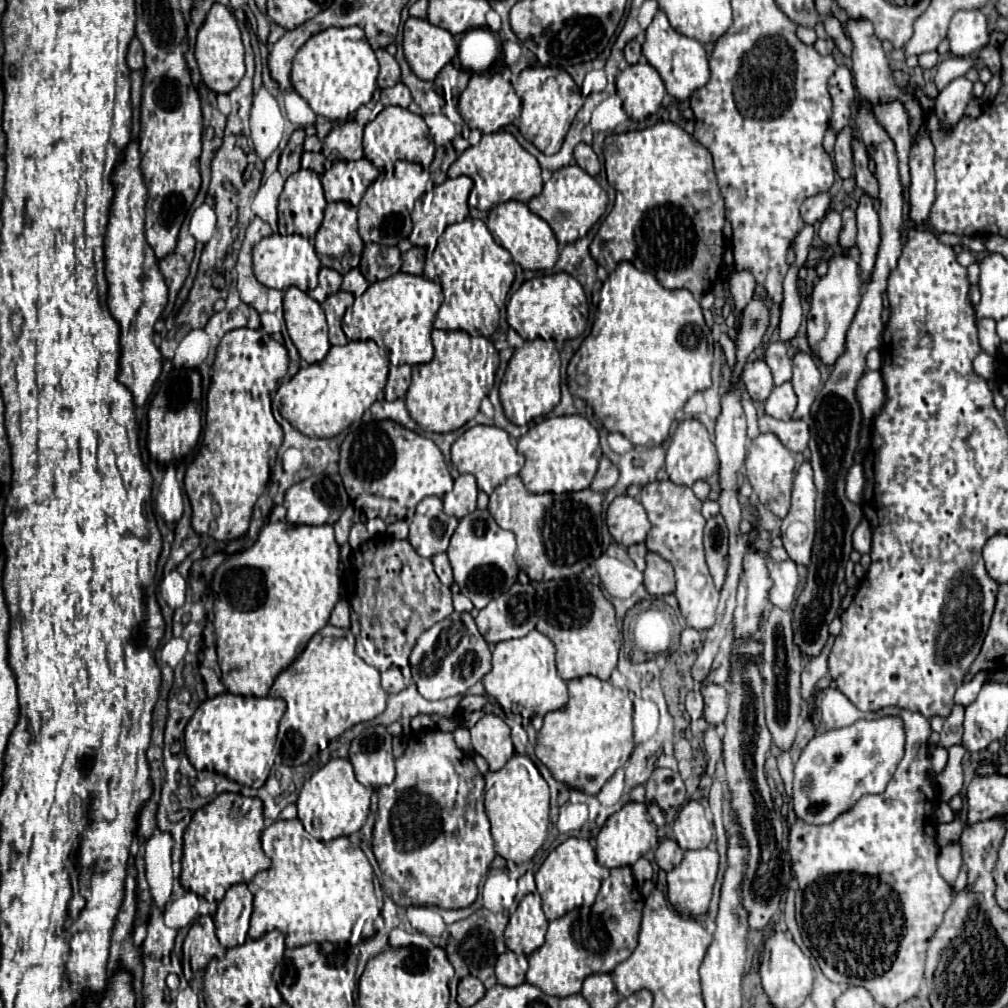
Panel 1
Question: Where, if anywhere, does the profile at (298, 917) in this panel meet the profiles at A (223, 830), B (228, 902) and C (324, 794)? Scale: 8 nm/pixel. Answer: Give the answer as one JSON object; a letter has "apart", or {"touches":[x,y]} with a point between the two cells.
{"A":{"touches":[265,855]},"B":{"touches":[252,907]},"C":{"touches":[315,837]}}

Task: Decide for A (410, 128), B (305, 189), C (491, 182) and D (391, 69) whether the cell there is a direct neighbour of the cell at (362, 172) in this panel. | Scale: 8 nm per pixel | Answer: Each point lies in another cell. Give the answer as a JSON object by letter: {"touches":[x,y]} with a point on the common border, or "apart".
{"A":{"touches":[373,164]},"B":{"touches":[323,189]},"C":"apart","D":"apart"}

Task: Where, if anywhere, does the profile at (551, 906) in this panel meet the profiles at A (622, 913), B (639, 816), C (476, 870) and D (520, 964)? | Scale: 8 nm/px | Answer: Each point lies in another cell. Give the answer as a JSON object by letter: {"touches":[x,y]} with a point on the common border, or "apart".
{"A":{"touches":[600,887]},"B":{"touches":[598,861]},"C":"apart","D":"apart"}

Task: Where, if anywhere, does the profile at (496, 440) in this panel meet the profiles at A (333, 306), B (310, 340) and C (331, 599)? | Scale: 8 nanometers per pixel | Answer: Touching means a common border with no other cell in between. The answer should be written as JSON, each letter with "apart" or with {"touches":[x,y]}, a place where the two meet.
{"A":"apart","B":"apart","C":"apart"}

